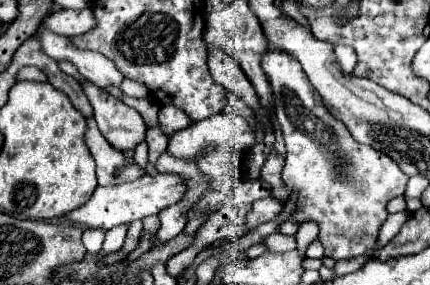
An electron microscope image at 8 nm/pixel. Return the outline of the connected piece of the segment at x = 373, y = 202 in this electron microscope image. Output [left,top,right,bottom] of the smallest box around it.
[263,50,409,260]

